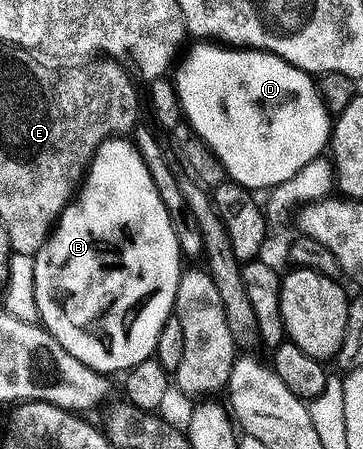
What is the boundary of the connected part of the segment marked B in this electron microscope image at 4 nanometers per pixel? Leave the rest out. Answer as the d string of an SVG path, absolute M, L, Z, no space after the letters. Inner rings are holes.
M121 137L100 146L78 198L60 216L48 244L34 257L32 268L34 300L44 330L70 357L105 377L132 371L155 356L162 326L160 295L168 301L175 300L182 274L182 256L170 213L159 197L137 144L128 142L132 141ZM132 279L144 279L144 292L132 295Z

